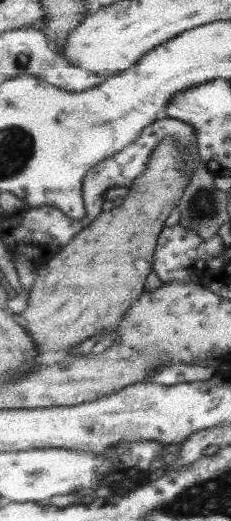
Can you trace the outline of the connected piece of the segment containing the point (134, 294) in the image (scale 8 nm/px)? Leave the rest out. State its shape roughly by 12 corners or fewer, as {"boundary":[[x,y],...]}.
{"boundary":[[173,138],[37,269],[39,354],[116,337],[191,183]]}

